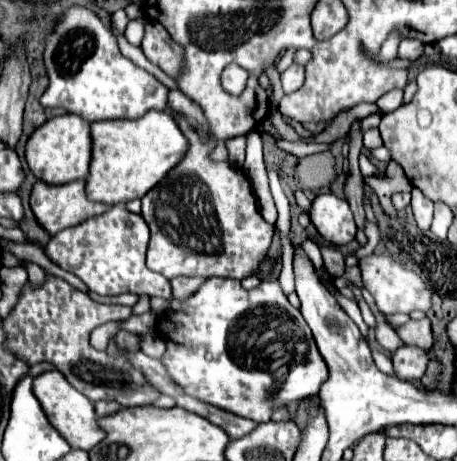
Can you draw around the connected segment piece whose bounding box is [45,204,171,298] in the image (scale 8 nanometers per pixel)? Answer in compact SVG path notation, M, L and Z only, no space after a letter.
M115 204L101 216L91 216L77 226L57 232L45 246L45 252L57 266L81 278L95 294L117 296L123 292L131 292L169 298L169 280L145 266L147 244L149 226L145 224L143 216L125 210L123 204Z

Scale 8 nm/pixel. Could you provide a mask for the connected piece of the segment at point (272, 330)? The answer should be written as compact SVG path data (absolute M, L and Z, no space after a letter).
M277 270L253 290L245 290L241 282L231 278L207 278L201 288L189 298L169 298L163 312L155 312L153 308L149 312L155 314L157 320L169 322L163 332L163 340L173 344L167 344L161 362L169 378L177 386L181 386L187 396L263 424L271 420L277 408L293 406L305 398L319 394L319 386L329 376L325 360L321 358L321 354L317 354L311 330L309 326L305 326L305 320L301 318L301 312L297 308L300 308L300 301L296 292L292 292L287 300L279 284Z

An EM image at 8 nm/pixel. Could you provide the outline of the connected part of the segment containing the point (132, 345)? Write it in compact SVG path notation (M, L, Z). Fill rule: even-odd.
M119 332L119 338L115 338L115 342L125 350L139 350L139 338L131 332Z

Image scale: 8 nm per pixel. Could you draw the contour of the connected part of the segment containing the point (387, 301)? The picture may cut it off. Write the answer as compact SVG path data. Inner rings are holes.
M371 254L359 260L361 272L365 272L365 288L371 294L377 294L377 308L383 310L383 314L409 314L413 310L427 312L431 308L433 290L409 268L405 268L399 260L395 260L391 254Z

